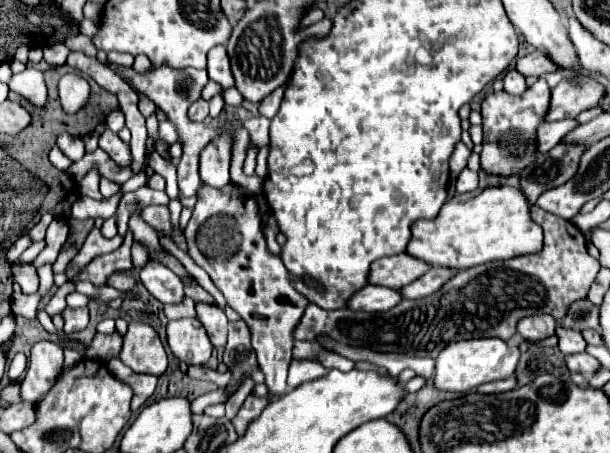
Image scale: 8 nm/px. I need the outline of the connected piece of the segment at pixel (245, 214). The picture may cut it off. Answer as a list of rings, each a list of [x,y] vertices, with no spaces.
[[[201,185],[199,201],[185,229],[185,237],[189,255],[209,273],[213,283],[225,295],[227,305],[231,305],[249,325],[259,367],[269,389],[267,399],[273,401],[285,395],[293,329],[309,301],[291,287],[289,271],[283,267],[281,259],[269,253],[255,199],[249,197],[247,189],[239,185],[229,185],[221,191]]]

